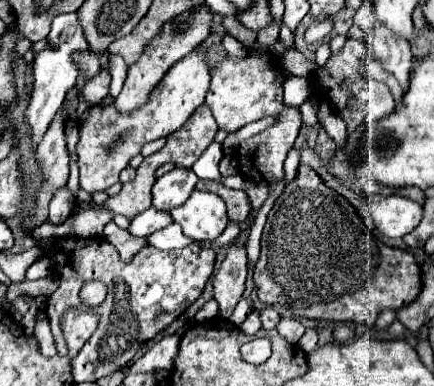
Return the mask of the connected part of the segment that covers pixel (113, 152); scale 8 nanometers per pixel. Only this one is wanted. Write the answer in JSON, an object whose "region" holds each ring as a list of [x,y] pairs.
{"region":[[[191,51],[179,63],[175,63],[163,81],[155,85],[145,105],[133,109],[131,113],[119,113],[115,105],[101,107],[93,105],[87,119],[79,123],[79,171],[81,171],[81,189],[87,193],[107,191],[117,183],[119,173],[129,165],[129,161],[141,151],[141,147],[159,137],[167,137],[177,131],[199,105],[203,105],[209,89],[209,65],[201,51]]]}

